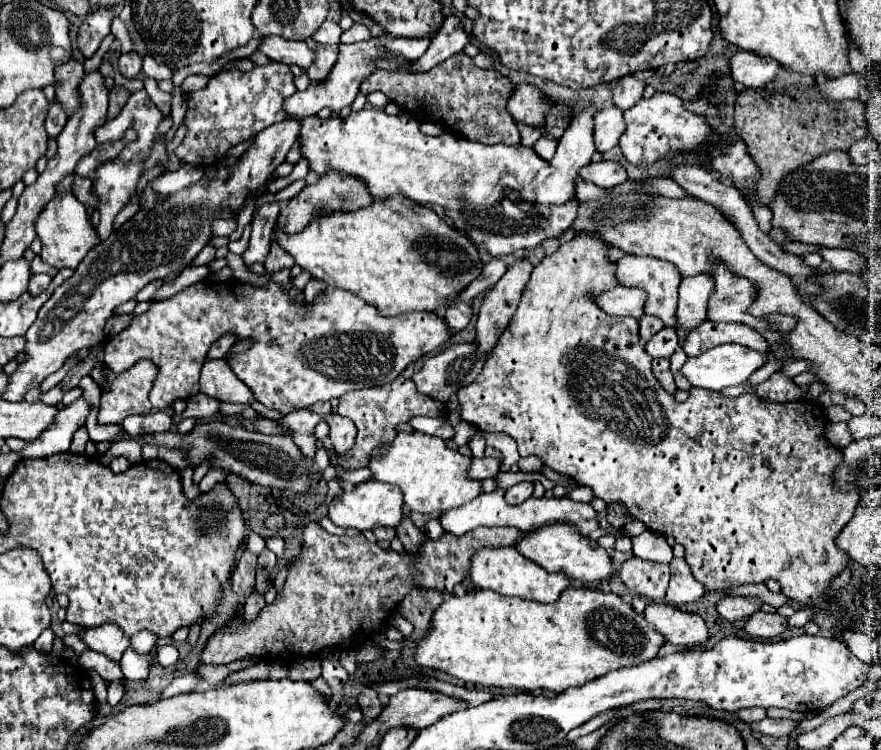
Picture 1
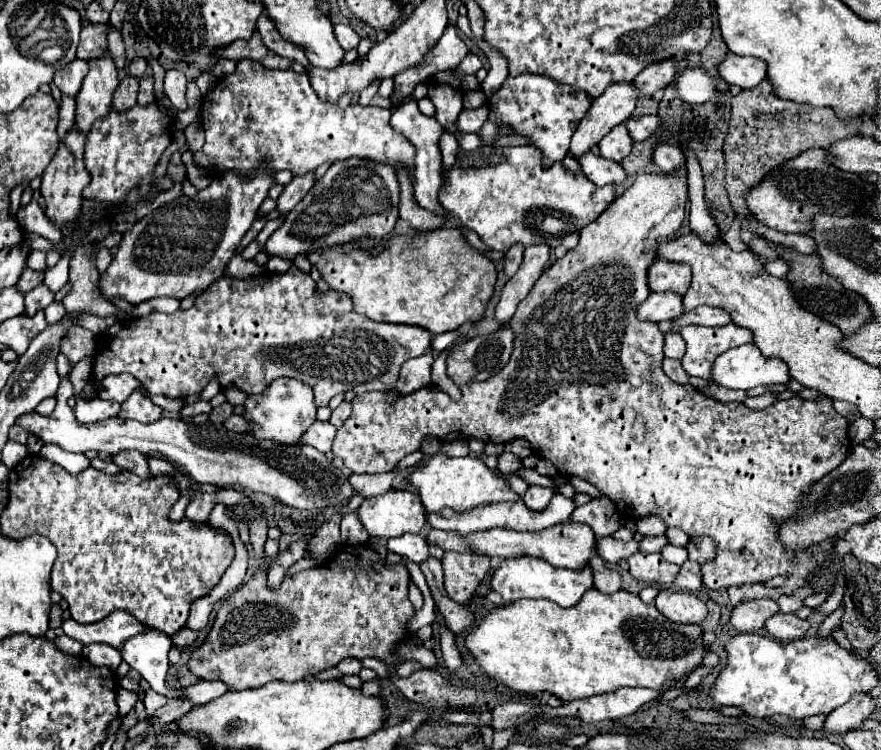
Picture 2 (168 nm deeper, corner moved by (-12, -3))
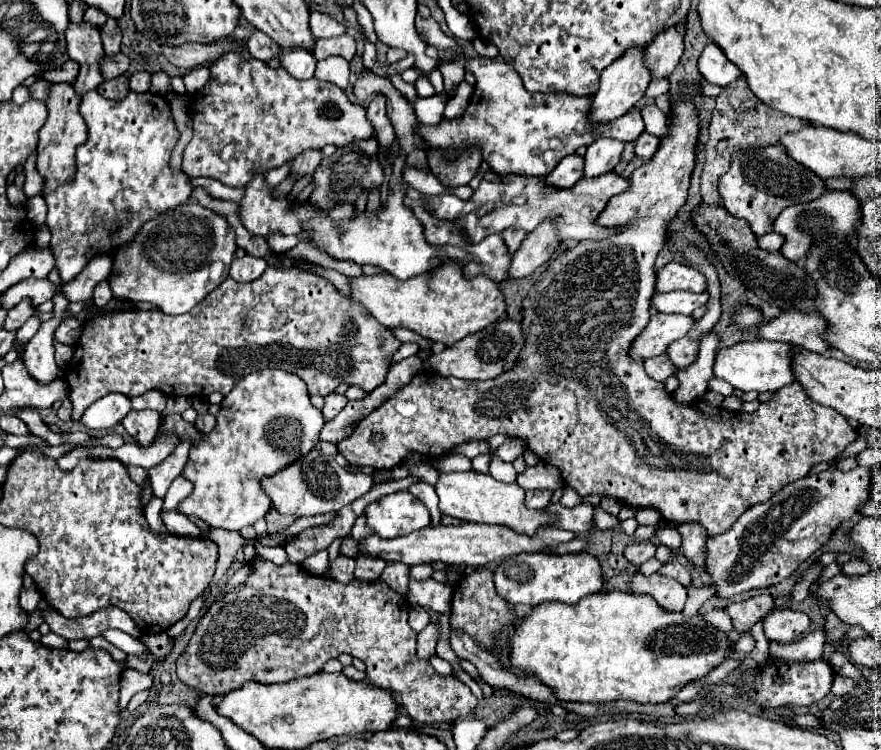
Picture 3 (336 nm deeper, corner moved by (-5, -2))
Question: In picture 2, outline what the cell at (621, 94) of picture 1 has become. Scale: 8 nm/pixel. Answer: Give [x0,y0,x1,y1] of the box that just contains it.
[634,59,676,97]

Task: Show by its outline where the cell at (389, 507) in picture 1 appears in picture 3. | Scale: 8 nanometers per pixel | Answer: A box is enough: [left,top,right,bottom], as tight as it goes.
[365,492,431,538]

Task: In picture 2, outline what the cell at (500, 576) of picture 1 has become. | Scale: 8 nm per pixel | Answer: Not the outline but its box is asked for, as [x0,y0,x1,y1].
[492,557,592,607]

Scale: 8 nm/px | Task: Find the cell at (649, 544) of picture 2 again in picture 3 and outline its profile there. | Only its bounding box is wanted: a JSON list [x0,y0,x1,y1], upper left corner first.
[657,528,681,548]

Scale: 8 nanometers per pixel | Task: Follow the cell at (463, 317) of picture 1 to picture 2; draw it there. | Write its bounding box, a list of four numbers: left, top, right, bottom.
[432,329,460,351]

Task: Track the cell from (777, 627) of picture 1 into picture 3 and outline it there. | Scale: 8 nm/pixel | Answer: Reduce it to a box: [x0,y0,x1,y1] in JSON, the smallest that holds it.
[763,610,811,642]

